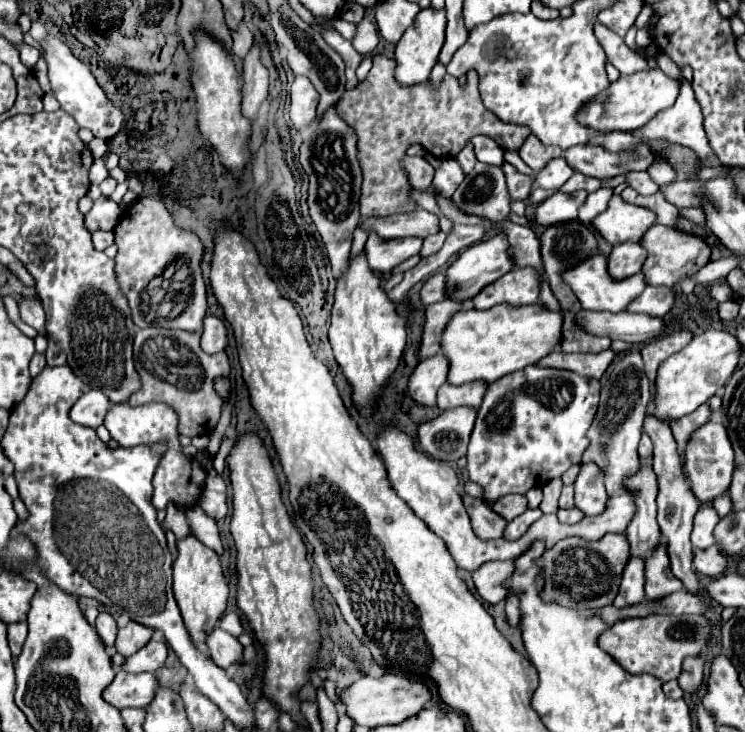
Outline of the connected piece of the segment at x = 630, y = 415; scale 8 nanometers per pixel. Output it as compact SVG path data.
M640 351L626 353L624 357L616 359L610 369L612 369L612 373L608 375L606 385L602 387L602 397L600 397L598 413L596 413L596 417L592 421L592 427L588 429L590 445L586 447L586 451L582 455L582 463L584 465L586 463L596 463L604 471L608 497L612 497L612 495L620 493L622 489L626 489L626 479L634 477L634 473L640 469L640 457L636 453L636 447L638 447L638 441L640 441L640 435L642 435L642 423L644 423L644 417L646 417L646 407L648 407L648 401L652 397L650 395L650 381L644 375L644 365L642 365Z

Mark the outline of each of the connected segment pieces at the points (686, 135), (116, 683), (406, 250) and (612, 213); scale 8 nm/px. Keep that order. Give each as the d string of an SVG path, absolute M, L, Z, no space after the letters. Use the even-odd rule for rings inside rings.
M680 68L682 83L680 95L676 103L668 109L664 109L656 119L648 121L642 127L642 135L648 139L666 139L684 147L690 147L696 151L698 157L704 157L704 161L718 163L718 157L712 153L712 147L708 145L704 127L702 127L702 113L700 105L694 99L690 81L682 76L683 68Z
M116 673L116 679L106 687L104 699L118 707L144 707L148 701L154 699L158 681L152 673Z
M370 235L364 247L368 265L374 273L388 273L398 263L406 261L408 257L416 255L422 247L420 239L408 237L408 239L392 239L392 241L380 241L378 235Z
M612 195L608 209L592 221L598 233L612 245L628 239L640 241L652 223L656 223L656 213L652 213L652 209L626 203L620 195Z

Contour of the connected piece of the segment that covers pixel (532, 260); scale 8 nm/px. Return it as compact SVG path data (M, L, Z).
M512 221L502 223L502 231L508 235L508 241L512 245L512 255L516 259L516 267L536 267L542 271L542 259L540 259L540 243L532 229L514 225Z

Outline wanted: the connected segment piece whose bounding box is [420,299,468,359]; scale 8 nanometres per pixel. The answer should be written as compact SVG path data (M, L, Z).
M446 299L442 303L432 303L426 307L426 325L424 325L422 347L420 347L422 359L440 353L440 341L448 321L454 317L454 313L462 311L464 307L468 305L462 301L452 301L452 299Z

